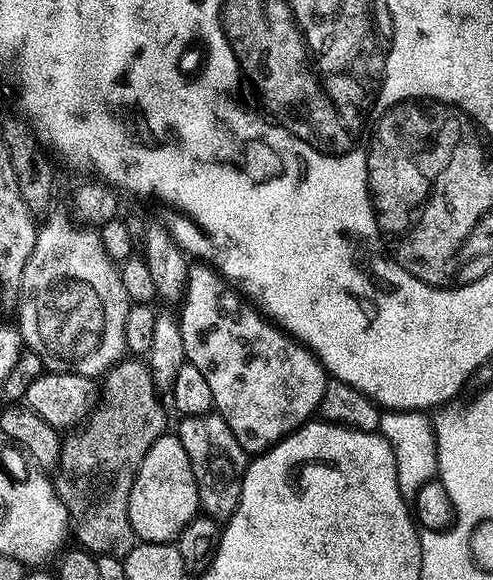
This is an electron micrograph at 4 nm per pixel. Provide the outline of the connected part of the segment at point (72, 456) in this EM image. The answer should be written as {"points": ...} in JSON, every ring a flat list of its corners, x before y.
{"points":[[142,359,120,360,107,369,101,383,103,389,98,389,97,403,87,418,62,437,53,483,55,494,67,511,70,535,79,539,78,547,95,556,122,558,137,543,129,522,129,494,141,458,168,431,168,409,165,404,163,409,151,369]]}

